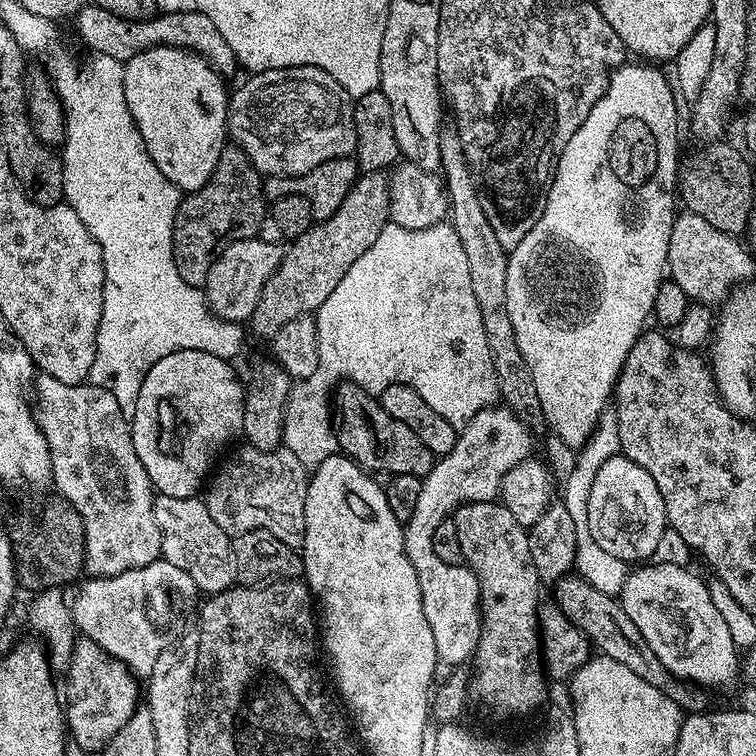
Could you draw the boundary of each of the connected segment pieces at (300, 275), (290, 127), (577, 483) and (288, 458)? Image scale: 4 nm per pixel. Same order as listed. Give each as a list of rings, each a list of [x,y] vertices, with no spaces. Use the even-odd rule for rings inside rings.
[[[387,171],[357,175],[354,186],[342,200],[342,206],[338,206],[338,210],[334,210],[330,218],[313,223],[312,227],[306,230],[306,234],[302,234],[284,248],[284,261],[278,266],[278,270],[274,270],[274,274],[262,290],[262,298],[258,298],[258,306],[254,306],[254,314],[250,321],[254,335],[274,337],[278,330],[282,330],[282,326],[286,326],[286,322],[294,322],[294,318],[299,316],[312,316],[322,306],[322,302],[330,298],[334,286],[342,282],[342,274],[346,274],[346,270],[350,270],[350,266],[354,266],[354,262],[358,262],[358,258],[362,258],[362,254],[366,254],[366,250],[374,246],[378,234],[382,234],[384,227],[389,224],[389,183],[390,176]]]
[[[298,66],[253,72],[247,78],[249,80],[228,97],[228,135],[231,143],[240,147],[265,177],[299,178],[314,170],[314,166],[330,162],[330,158],[355,153],[354,100],[330,74],[314,66]]]
[[[605,411],[600,417],[598,426],[594,434],[588,439],[588,443],[579,449],[576,465],[572,468],[572,473],[568,476],[568,481],[564,484],[564,496],[562,503],[566,510],[570,510],[570,518],[574,520],[574,530],[576,531],[576,566],[575,571],[590,586],[602,590],[606,594],[619,597],[620,591],[624,588],[624,578],[626,575],[626,564],[623,560],[614,558],[614,554],[606,554],[598,542],[594,542],[594,534],[590,534],[588,525],[588,499],[590,498],[590,486],[594,482],[594,474],[598,474],[598,466],[606,462],[606,458],[617,455],[620,452],[620,439],[618,438],[618,426],[616,425],[615,411]]]
[[[283,446],[269,449],[243,447],[220,469],[215,469],[207,485],[206,503],[210,518],[214,518],[214,522],[229,534],[265,528],[286,545],[303,545],[309,469]]]

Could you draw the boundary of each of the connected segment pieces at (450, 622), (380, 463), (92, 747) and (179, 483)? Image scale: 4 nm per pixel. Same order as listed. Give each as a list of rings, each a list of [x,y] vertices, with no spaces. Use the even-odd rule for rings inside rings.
[[[424,492],[418,494],[414,514],[410,514],[403,530],[406,554],[410,558],[410,566],[414,566],[414,574],[418,574],[418,586],[422,590],[422,610],[426,614],[426,622],[430,622],[430,630],[434,630],[439,663],[463,665],[464,659],[475,653],[480,637],[482,593],[478,578],[471,568],[442,562],[442,558],[434,554],[434,548],[428,548],[428,500],[424,500]]]
[[[341,382],[334,389],[334,408],[338,413],[339,447],[343,455],[353,457],[361,468],[372,474],[414,474],[421,478],[431,470],[432,451],[422,446],[422,438],[410,426],[398,422],[398,418],[390,418],[373,393],[363,392],[357,384]]]
[[[87,638],[77,639],[73,644],[66,671],[68,689],[63,689],[62,692],[66,701],[62,712],[66,717],[71,743],[73,740],[84,752],[99,753],[135,714],[142,700],[141,685],[140,688],[136,685],[137,677],[121,660],[112,659],[94,641]]]
[[[178,350],[174,354],[166,354],[166,358],[158,358],[158,362],[154,362],[154,366],[150,366],[150,370],[138,390],[136,405],[130,409],[130,423],[132,426],[134,450],[138,454],[138,458],[141,459],[142,466],[146,466],[146,474],[150,478],[153,489],[159,495],[169,496],[170,498],[190,498],[191,496],[196,496],[199,493],[199,488],[201,487],[201,491],[205,487],[206,481],[210,476],[210,469],[213,467],[212,459],[219,454],[220,448],[226,447],[235,436],[239,437],[241,435],[244,426],[244,394],[246,384],[243,379],[240,381],[236,377],[236,372],[232,367],[233,365],[229,361],[206,354],[202,350]]]

